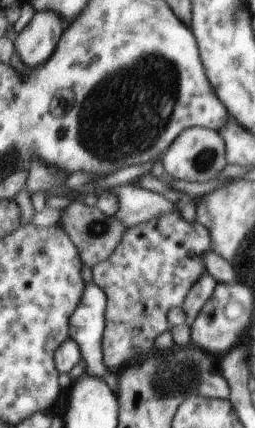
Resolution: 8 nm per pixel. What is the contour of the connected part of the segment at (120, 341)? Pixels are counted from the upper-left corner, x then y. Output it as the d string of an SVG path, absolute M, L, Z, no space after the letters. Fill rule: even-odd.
M174 212L162 217L139 223L126 228L119 246L106 258L97 263L92 270L92 283L99 287L105 297L104 329L101 341L103 364L107 371L117 373L122 366L136 356L148 355L152 342L164 330L167 330L166 310L176 306L180 308L186 290L196 282L202 272L201 255L212 250L210 231L194 220L185 222L180 214Z

